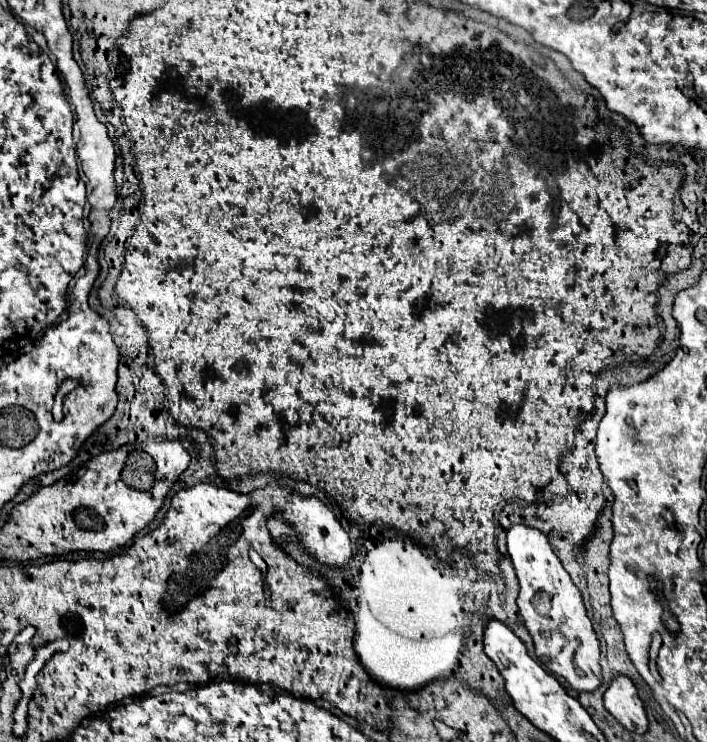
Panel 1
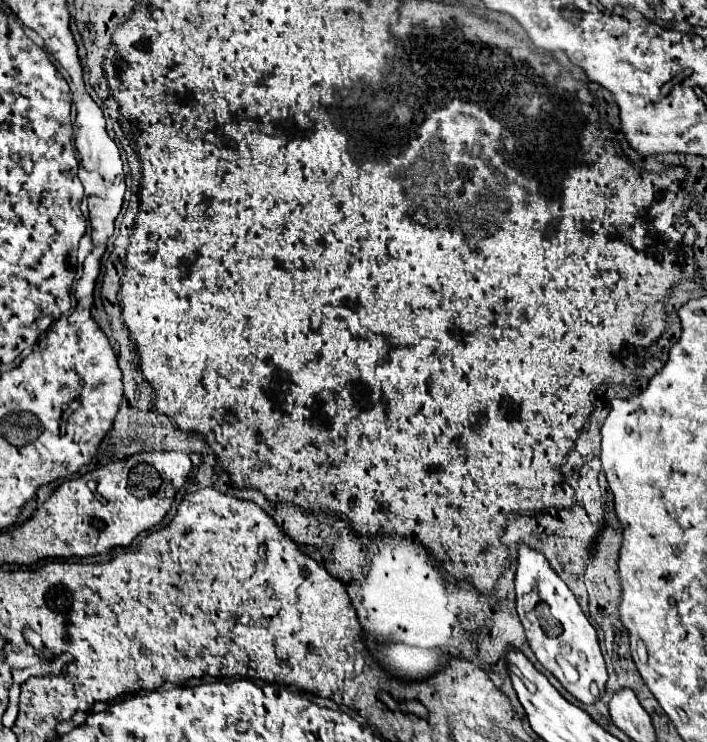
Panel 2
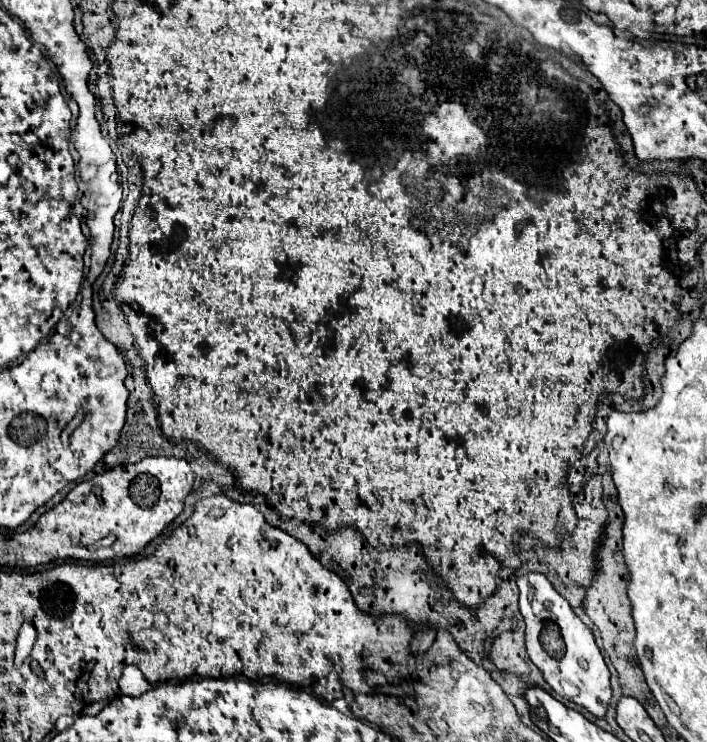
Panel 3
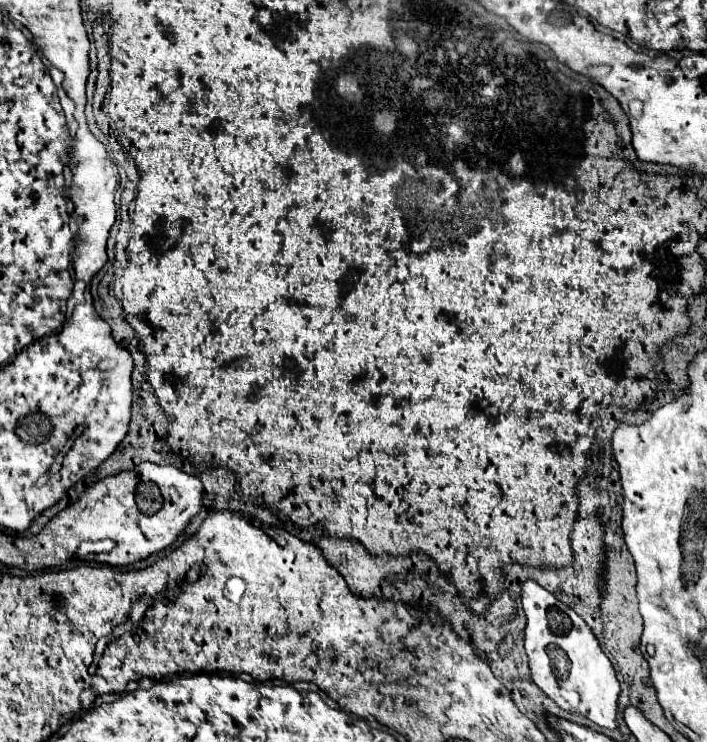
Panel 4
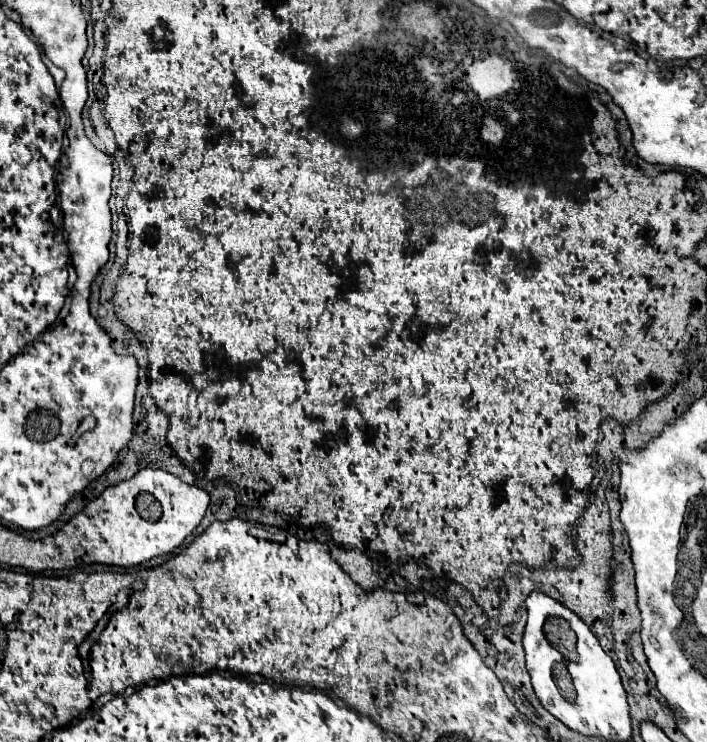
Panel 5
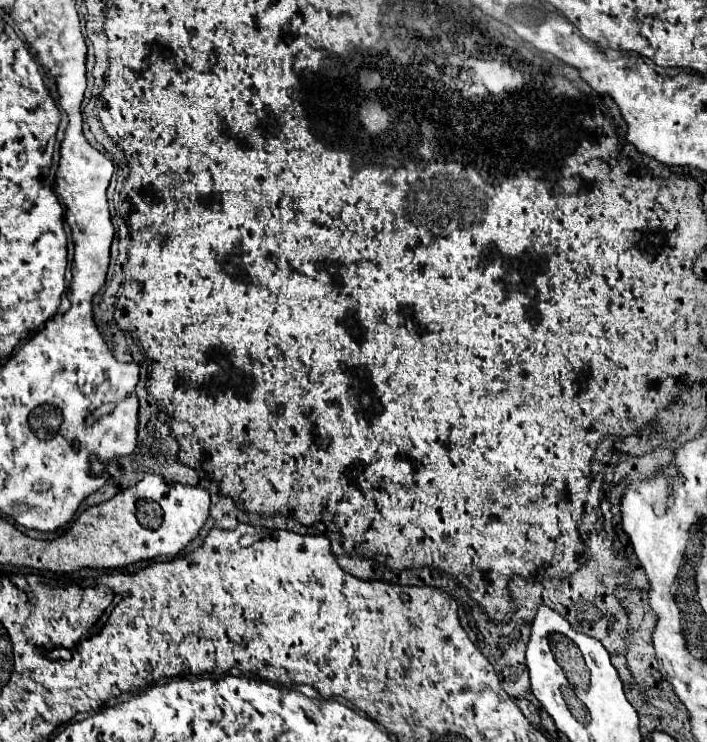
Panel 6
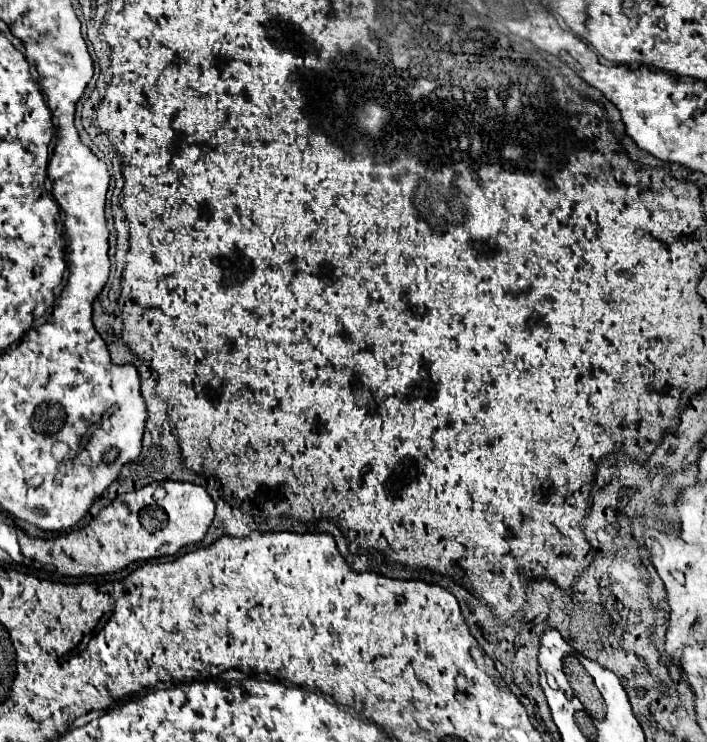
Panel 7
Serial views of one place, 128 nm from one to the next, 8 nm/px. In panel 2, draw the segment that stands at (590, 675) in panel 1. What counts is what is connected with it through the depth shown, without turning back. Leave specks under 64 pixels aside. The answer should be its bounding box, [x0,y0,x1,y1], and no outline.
[516,542,608,704]

